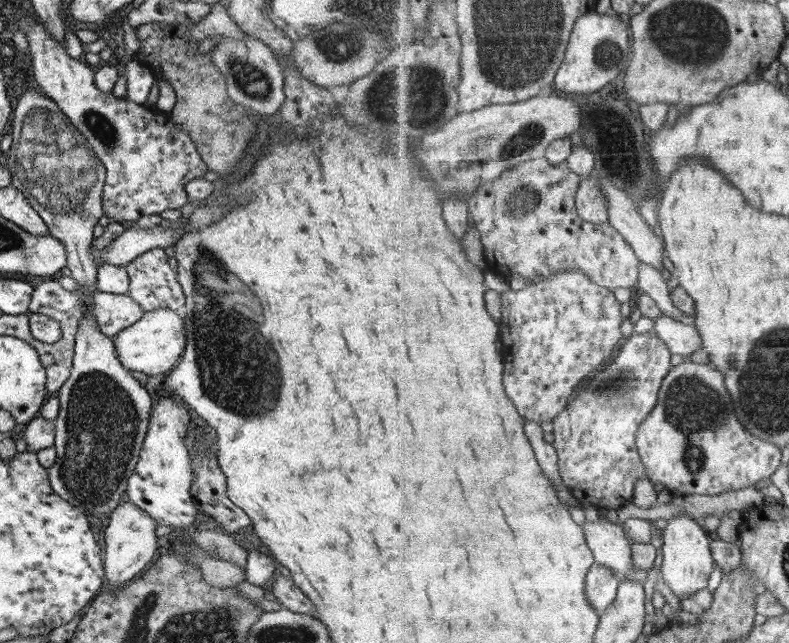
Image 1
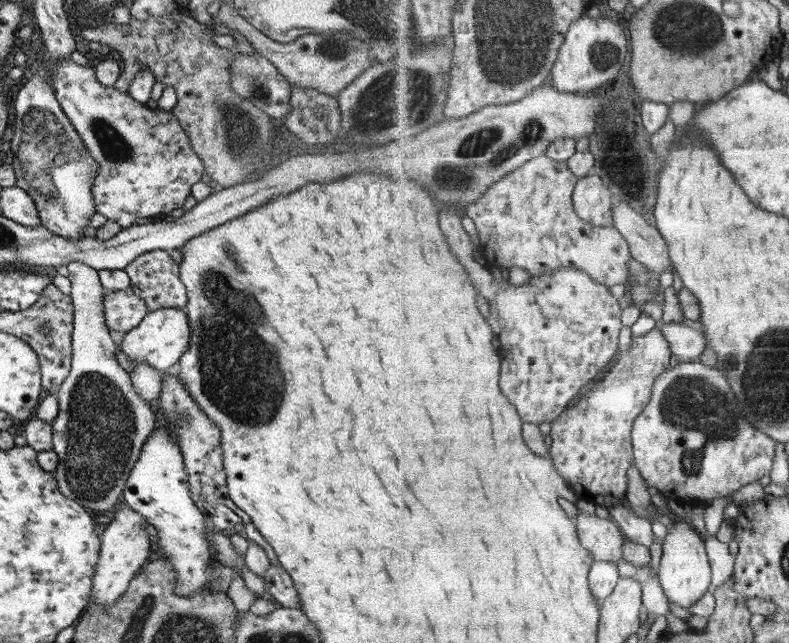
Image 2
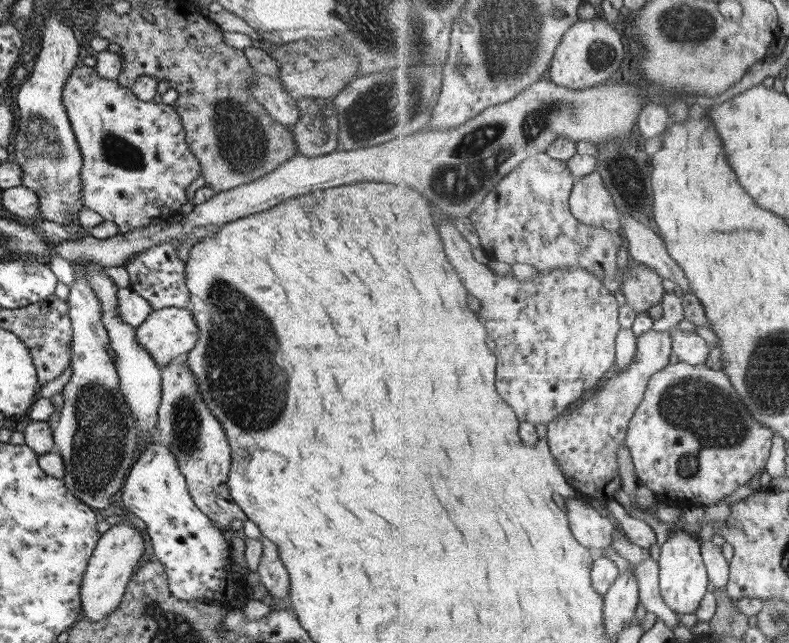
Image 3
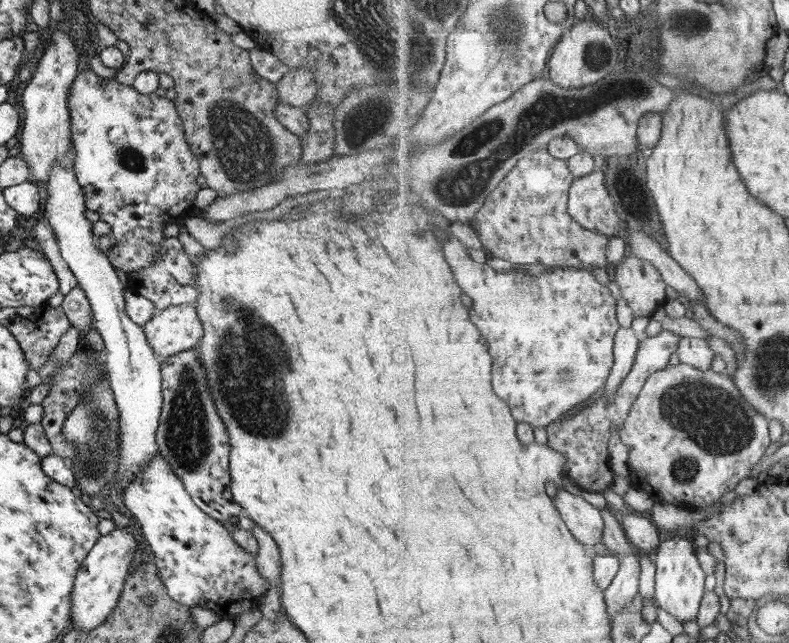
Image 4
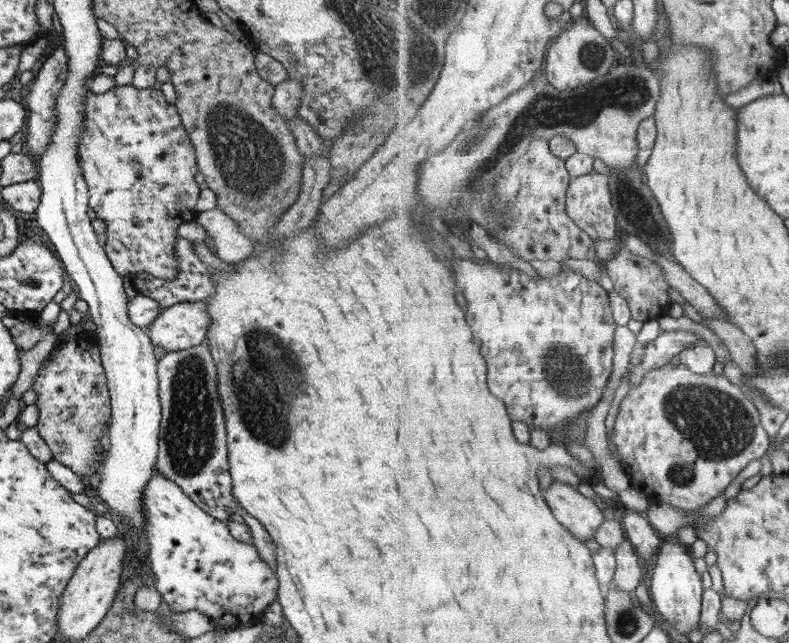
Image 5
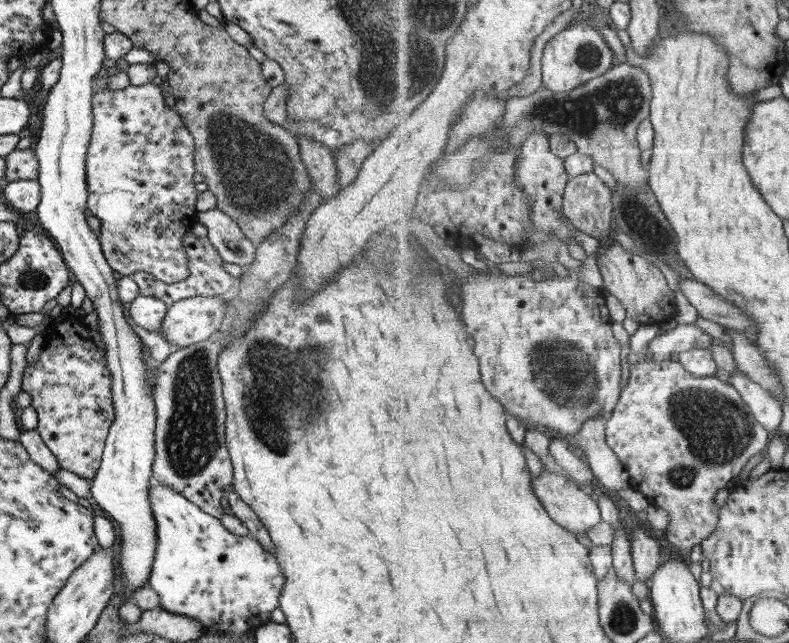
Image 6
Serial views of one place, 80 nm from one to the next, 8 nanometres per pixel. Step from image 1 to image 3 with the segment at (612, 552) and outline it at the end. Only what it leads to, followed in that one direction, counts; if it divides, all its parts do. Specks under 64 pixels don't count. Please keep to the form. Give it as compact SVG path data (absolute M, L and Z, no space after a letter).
M575 498L565 499L573 534L583 545L591 548L611 548L617 523L611 516L603 517L589 503Z

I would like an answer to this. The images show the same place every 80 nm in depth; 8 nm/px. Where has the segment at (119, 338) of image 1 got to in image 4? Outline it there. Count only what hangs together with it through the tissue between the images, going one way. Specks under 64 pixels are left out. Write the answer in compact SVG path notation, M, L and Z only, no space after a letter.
M191 303L155 312L142 330L160 360L194 348L202 335L201 323Z

